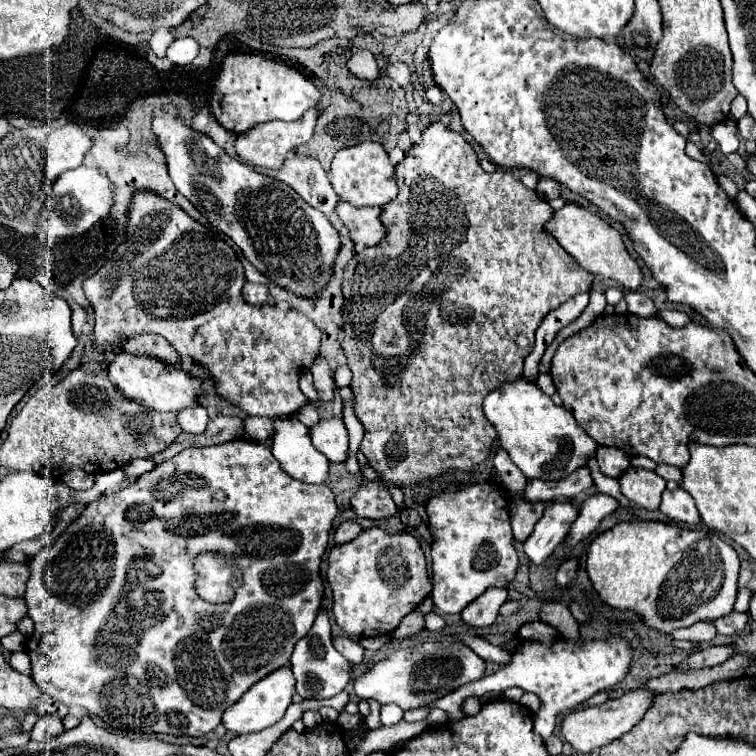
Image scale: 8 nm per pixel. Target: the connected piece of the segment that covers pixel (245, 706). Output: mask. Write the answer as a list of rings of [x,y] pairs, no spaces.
[[[287,664],[287,668],[279,668],[279,672],[273,672],[271,676],[267,676],[267,680],[259,680],[255,688],[249,688],[247,694],[239,698],[239,702],[227,708],[227,712],[223,714],[223,724],[229,732],[235,734],[251,734],[259,732],[261,728],[269,728],[283,718],[285,710],[291,704],[293,692],[295,692],[295,676],[291,676],[291,666]]]

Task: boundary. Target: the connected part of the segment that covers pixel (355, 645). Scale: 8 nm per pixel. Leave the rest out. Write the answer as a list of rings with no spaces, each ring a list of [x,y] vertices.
[[[333,636],[333,644],[335,644],[335,648],[337,648],[349,662],[361,664],[363,652],[365,652],[363,646],[361,646],[361,642],[357,642],[357,640],[353,640],[353,638],[347,638],[347,636],[343,636],[343,638]]]

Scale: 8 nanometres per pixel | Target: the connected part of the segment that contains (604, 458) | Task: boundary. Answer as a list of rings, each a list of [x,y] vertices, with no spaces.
[[[599,446],[599,470],[605,476],[619,478],[621,472],[625,472],[627,468],[629,468],[629,456],[623,450]]]

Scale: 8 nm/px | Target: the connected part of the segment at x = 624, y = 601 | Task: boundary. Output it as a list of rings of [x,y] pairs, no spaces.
[[[625,520],[613,528],[601,532],[587,552],[587,574],[595,592],[605,604],[619,610],[637,612],[647,626],[659,632],[673,632],[677,628],[691,626],[699,620],[717,620],[733,610],[737,600],[737,574],[739,556],[715,534],[701,530],[683,530],[665,522],[651,520]]]

